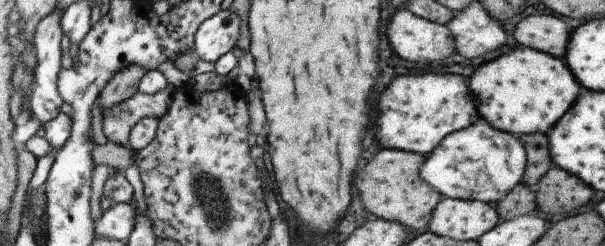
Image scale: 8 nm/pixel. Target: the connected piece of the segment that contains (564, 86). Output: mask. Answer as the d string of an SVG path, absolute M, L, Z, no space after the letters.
M517 46L479 66L469 78L480 116L494 128L516 137L548 133L552 125L576 103L582 89L566 61L534 48Z

